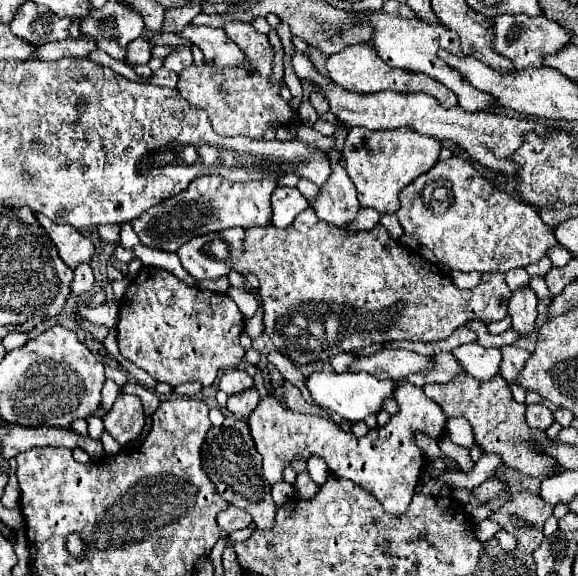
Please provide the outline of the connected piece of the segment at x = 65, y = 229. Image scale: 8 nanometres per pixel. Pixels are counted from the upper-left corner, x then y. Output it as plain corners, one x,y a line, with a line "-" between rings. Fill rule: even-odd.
36,214
44,230
48,232
50,240
56,244
60,258
74,270
80,264
90,264
94,258
94,244
84,238
78,230
72,230
72,226
60,226
54,224
50,218
44,218
44,214

